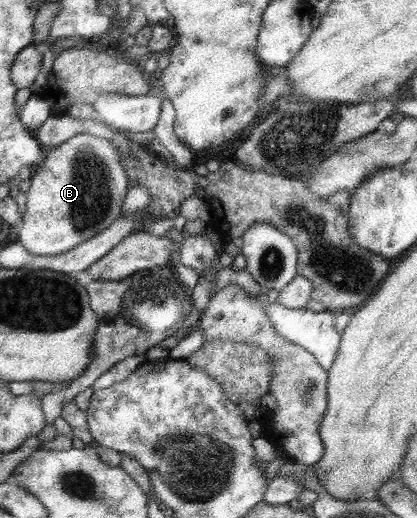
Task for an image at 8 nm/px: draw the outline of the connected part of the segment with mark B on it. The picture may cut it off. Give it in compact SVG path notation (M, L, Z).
M77 133L61 145L45 149L41 167L30 177L31 185L25 193L26 201L19 223L20 229L17 231L17 242L27 253L47 257L65 253L78 243L97 236L120 217L120 207L130 188L127 179L117 150L105 138Z

